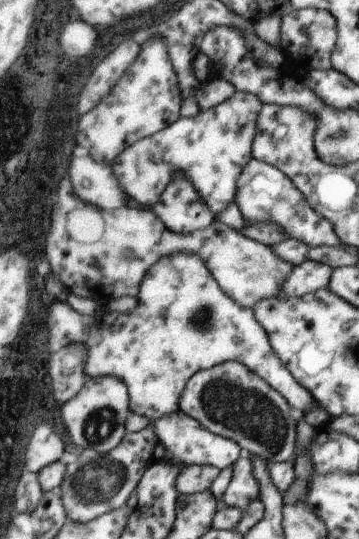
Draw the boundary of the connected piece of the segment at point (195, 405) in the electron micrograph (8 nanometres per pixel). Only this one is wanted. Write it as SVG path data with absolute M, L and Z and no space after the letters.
M237 361L217 363L217 367L197 371L181 395L179 411L193 417L199 425L209 429L209 433L241 445L245 455L257 455L267 463L283 463L287 459L295 461L297 415L281 393L271 389L261 381L261 377Z

